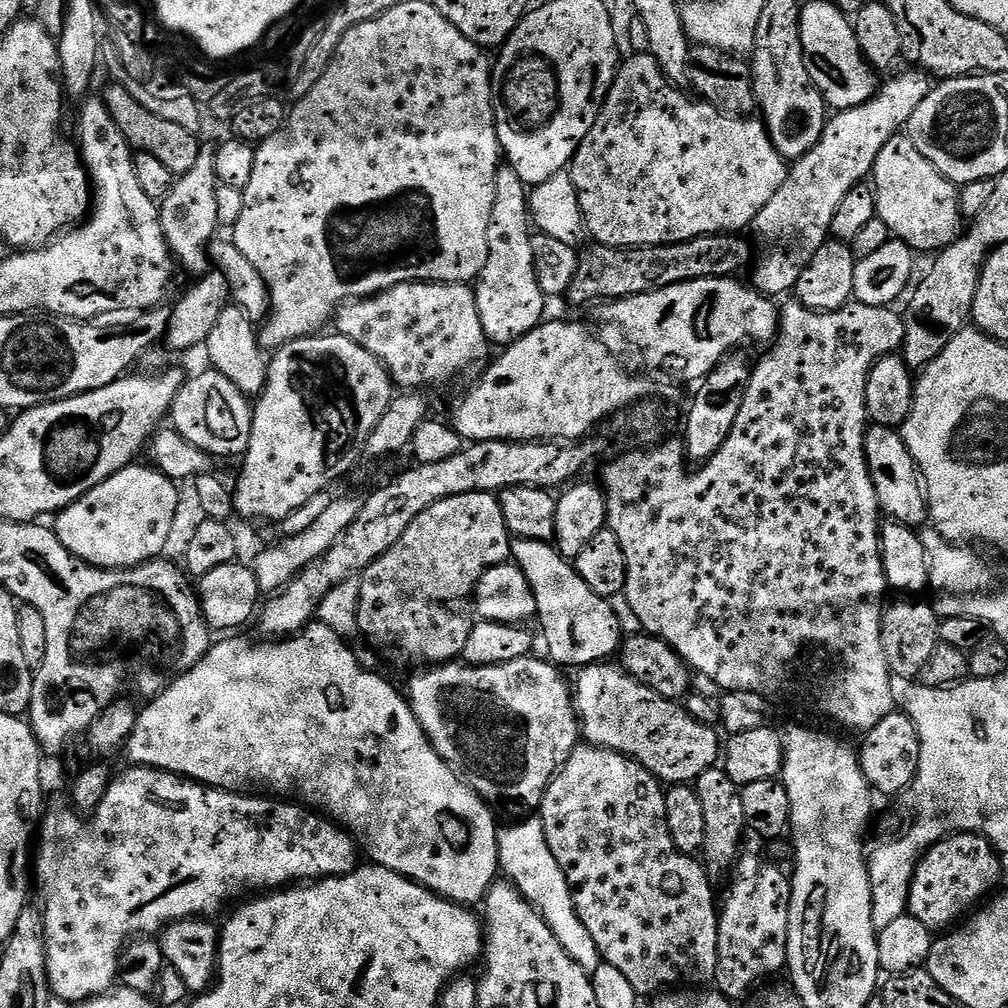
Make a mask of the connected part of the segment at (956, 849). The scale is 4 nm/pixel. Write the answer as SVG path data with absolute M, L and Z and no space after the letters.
M957 832L947 836L929 848L918 862L908 895L908 912L927 928L947 929L961 919L959 916L975 900L983 901L993 891L991 888L1000 880L1000 871L1002 865L995 846L980 833Z

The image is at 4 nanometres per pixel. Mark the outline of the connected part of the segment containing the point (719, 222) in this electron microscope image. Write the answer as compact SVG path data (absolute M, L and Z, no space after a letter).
M651 54L632 56L621 63L616 70L616 77L612 89L604 100L604 107L600 109L600 116L594 122L592 135L588 136L578 146L570 165L574 178L574 186L578 190L578 206L582 206L584 221L588 227L588 235L595 243L605 244L611 248L653 248L659 244L681 244L699 236L715 236L717 234L740 234L743 228L753 223L756 216L778 194L782 182L788 177L789 161L785 160L777 150L768 134L763 119L749 118L744 114L729 114L709 104L703 98L691 100L683 87L677 86L669 80Z

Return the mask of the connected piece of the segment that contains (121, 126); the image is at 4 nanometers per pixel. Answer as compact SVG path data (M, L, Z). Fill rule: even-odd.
M112 82L112 85L102 92L102 98L106 102L114 122L118 122L118 130L122 130L122 134L133 149L154 154L154 158L160 159L172 172L173 177L179 178L190 170L194 170L194 164L198 162L202 151L199 140L201 137L197 133L185 130L175 122L166 122L166 118L158 118L158 114L146 110L146 106L139 104L128 93L127 87L123 83Z

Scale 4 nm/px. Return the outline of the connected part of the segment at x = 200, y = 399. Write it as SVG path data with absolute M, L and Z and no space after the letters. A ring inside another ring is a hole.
M215 370L207 371L198 373L193 380L192 377L185 379L170 413L171 427L178 434L182 434L186 442L198 446L198 450L207 452L213 458L243 457L250 442L253 405L249 397L242 390L238 390L234 382L230 382L230 378Z

